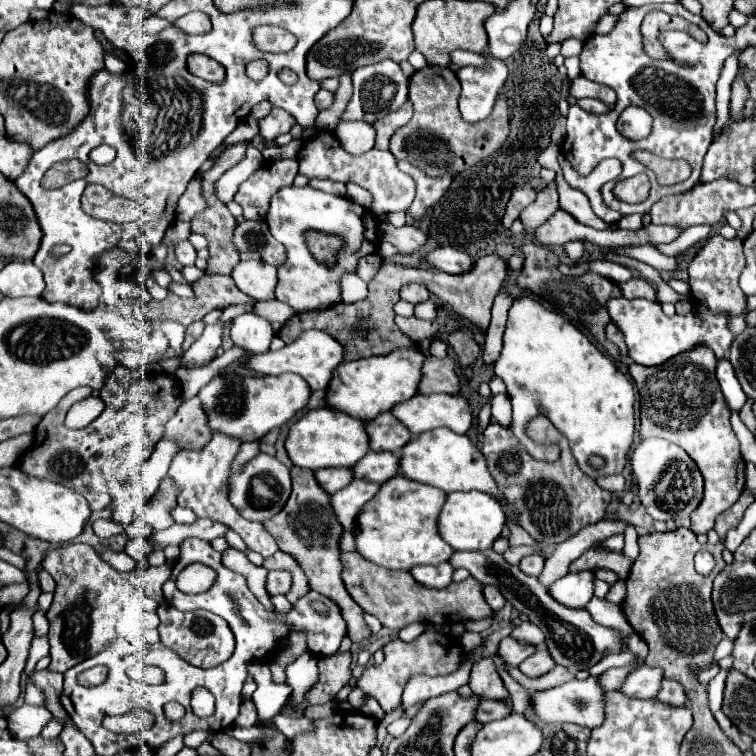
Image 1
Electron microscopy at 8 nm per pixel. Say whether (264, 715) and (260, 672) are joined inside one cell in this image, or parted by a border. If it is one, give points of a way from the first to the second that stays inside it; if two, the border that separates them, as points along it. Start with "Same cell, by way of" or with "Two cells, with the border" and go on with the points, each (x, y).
Same cell, by way of (266, 694)

